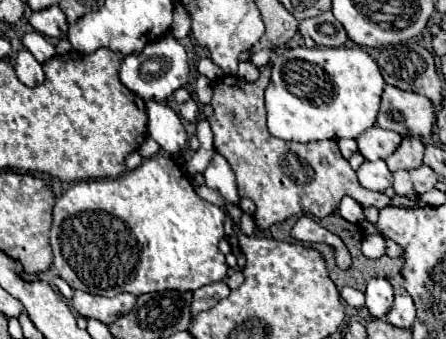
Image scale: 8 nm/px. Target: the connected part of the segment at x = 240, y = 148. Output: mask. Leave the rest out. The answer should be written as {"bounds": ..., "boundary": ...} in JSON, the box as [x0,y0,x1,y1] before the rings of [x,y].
{"bounds":[209,67,389,231],"boundary":[[[261,67],[261,77],[253,83],[225,75],[215,83],[211,99],[213,115],[209,117],[215,151],[221,153],[237,177],[239,197],[255,201],[255,223],[259,231],[267,231],[275,223],[287,221],[291,215],[309,215],[323,219],[337,211],[339,201],[349,195],[361,207],[387,207],[389,195],[375,193],[359,185],[349,161],[343,159],[335,141],[291,143],[275,139],[265,125],[263,91],[269,83],[269,67]]]}

